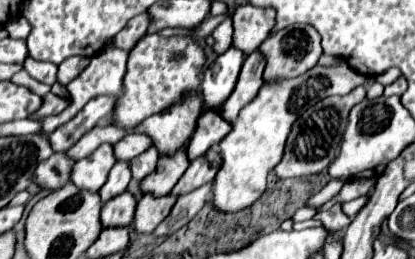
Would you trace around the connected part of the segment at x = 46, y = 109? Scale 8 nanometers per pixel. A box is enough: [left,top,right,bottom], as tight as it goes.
[28,92,68,120]

